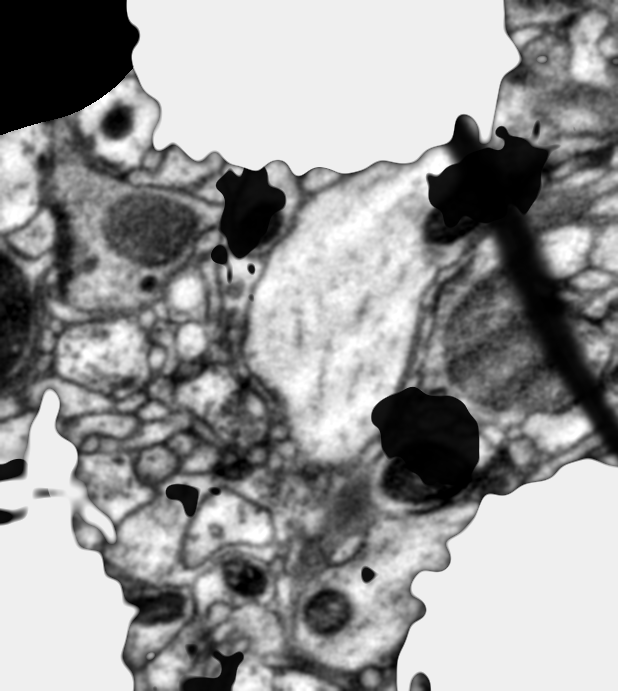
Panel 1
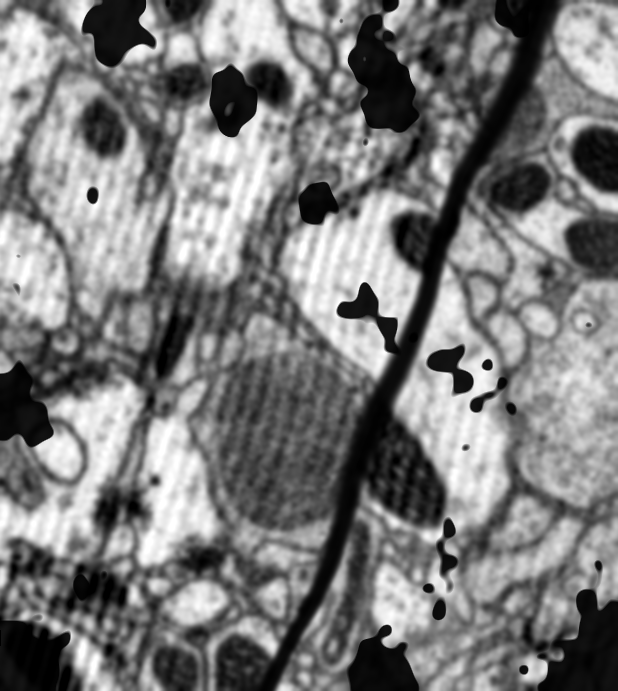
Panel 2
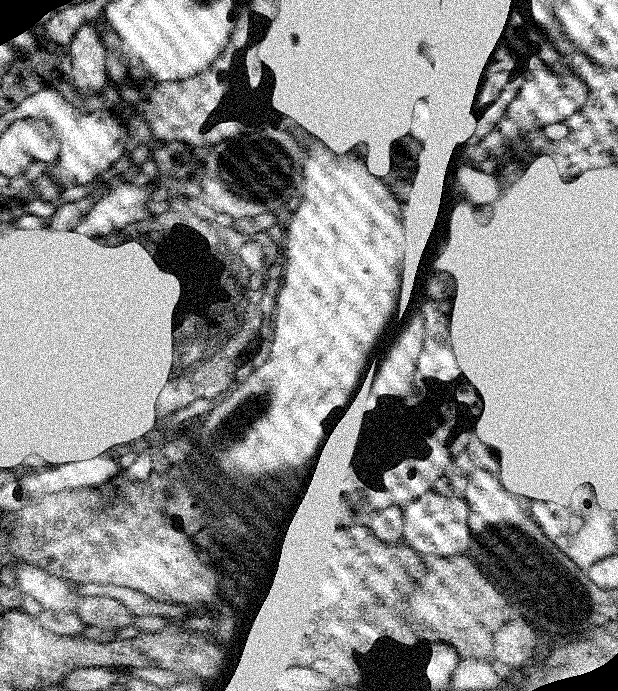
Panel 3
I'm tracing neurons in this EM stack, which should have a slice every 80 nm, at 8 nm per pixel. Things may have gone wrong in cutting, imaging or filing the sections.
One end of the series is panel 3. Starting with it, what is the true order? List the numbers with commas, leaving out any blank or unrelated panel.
3, 1, 2

